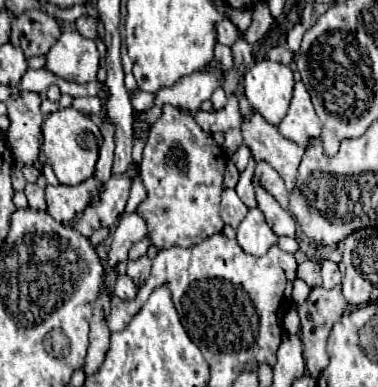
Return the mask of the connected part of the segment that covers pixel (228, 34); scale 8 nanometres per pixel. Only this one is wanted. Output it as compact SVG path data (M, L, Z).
M221 20L221 22L217 24L217 42L219 42L219 44L233 46L237 38L239 38L239 30L237 30L237 26L233 26L229 20Z

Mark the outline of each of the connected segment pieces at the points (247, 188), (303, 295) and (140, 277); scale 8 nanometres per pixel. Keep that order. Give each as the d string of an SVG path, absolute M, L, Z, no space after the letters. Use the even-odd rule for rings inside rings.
M251 158L251 160L249 160L249 166L247 166L245 172L241 174L239 184L237 184L237 188L235 188L237 196L243 200L243 204L245 204L247 208L257 206L257 202L255 202L255 192L253 192L253 186L251 186L251 180L253 180L253 166L255 166L255 160Z
M301 278L293 280L293 302L295 304L303 304L307 300L309 292L311 292L311 288L307 286L307 282L303 282Z
M141 256L137 260L127 262L127 274L133 278L133 282L137 286L141 286L149 278L149 272L151 272L151 258L149 256Z

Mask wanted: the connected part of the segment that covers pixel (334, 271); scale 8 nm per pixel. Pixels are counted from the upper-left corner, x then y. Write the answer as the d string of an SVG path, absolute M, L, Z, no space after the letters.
M325 260L321 264L321 280L323 280L323 288L335 288L341 284L341 270L337 268L335 262Z

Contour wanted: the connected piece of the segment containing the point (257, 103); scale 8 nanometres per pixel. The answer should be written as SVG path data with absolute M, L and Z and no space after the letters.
M263 60L245 74L245 96L253 110L259 110L267 122L277 126L287 114L293 84L293 72L289 66Z

